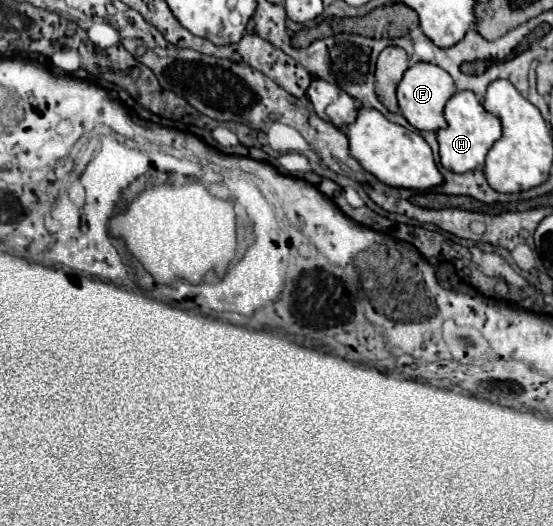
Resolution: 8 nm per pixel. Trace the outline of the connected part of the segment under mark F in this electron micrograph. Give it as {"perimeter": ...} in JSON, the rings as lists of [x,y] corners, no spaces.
{"perimeter":[[[416,63],[412,67],[408,67],[408,71],[404,73],[400,85],[398,85],[398,105],[402,115],[406,117],[406,121],[418,129],[418,131],[438,131],[446,127],[446,119],[444,119],[444,105],[446,101],[456,93],[456,85],[454,79],[450,77],[448,71],[444,71],[442,67],[434,65],[434,63]]]}

